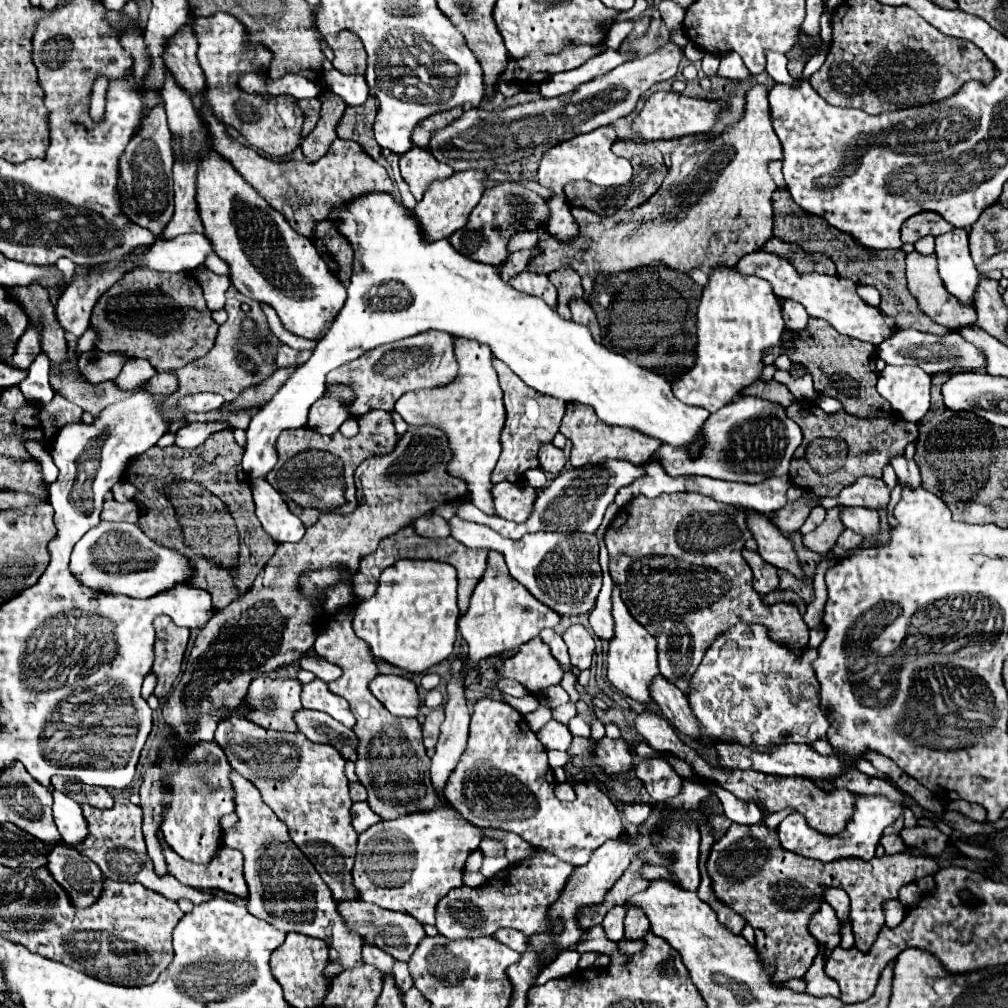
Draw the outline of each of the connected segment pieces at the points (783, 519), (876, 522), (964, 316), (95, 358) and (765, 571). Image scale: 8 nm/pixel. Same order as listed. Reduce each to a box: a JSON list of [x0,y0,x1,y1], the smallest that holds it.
[[776,496,814,532],[842,508,880,538],[906,252,976,330],[78,350,128,382],[742,548,778,594]]

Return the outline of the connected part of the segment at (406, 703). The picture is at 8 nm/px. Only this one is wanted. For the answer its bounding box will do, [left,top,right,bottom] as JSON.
[370,676,420,718]

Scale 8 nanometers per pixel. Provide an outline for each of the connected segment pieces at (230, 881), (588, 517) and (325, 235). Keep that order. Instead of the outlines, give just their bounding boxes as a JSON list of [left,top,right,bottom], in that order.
[[164,842,248,896],[456,460,642,540],[312,222,352,282]]

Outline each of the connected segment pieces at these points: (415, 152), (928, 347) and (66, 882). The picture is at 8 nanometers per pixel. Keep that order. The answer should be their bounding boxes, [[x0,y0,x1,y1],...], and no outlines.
[[400,146,454,200],[878,328,984,376],[48,842,104,908]]

